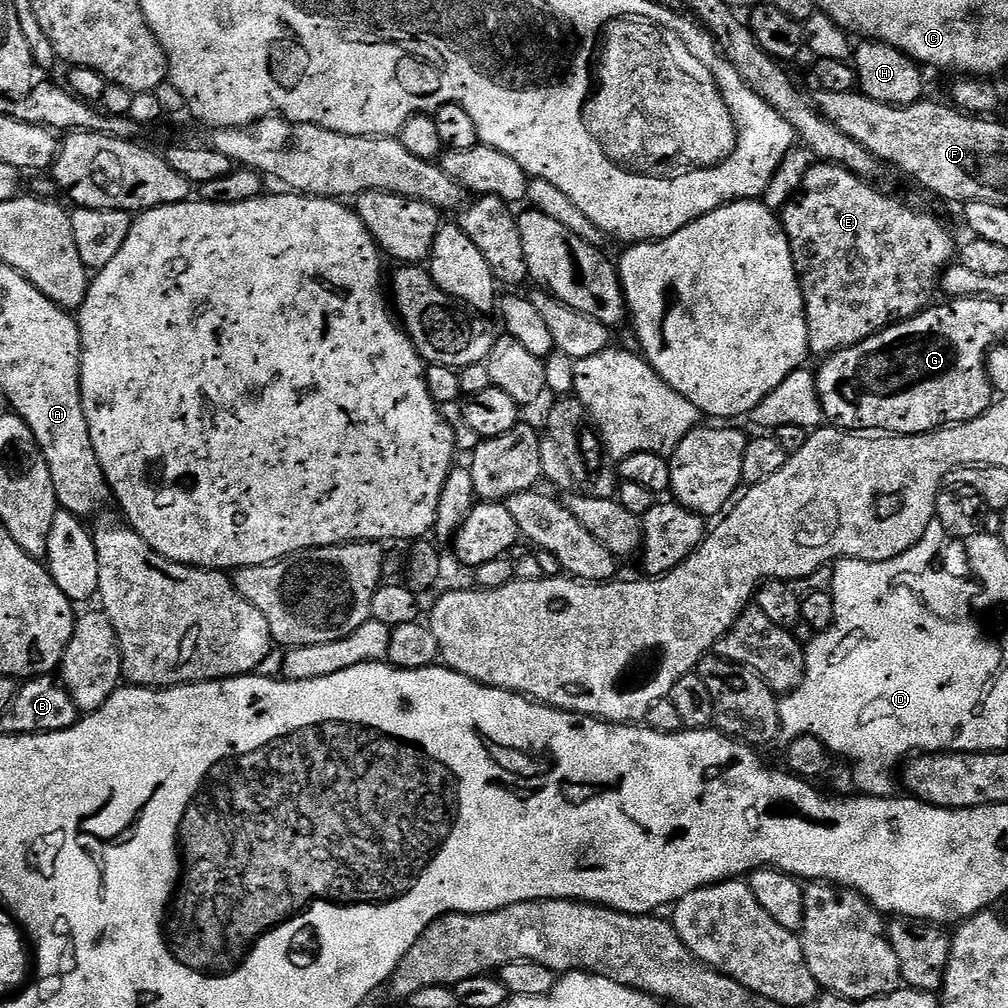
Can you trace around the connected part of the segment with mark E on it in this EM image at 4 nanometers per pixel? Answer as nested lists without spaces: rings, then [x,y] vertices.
[[[827,162],[813,163],[813,168],[800,180],[800,189],[796,192],[796,197],[785,206],[782,211],[782,223],[786,230],[786,238],[790,242],[790,254],[794,258],[794,266],[798,274],[798,282],[802,290],[802,298],[806,306],[806,326],[808,327],[808,350],[813,357],[827,358],[836,352],[846,350],[874,334],[878,334],[883,328],[889,328],[901,320],[908,320],[912,316],[917,316],[925,308],[933,303],[932,291],[935,293],[938,288],[938,277],[949,264],[953,263],[958,252],[958,240],[952,237],[952,232],[935,216],[932,212],[919,212],[916,208],[911,208],[904,200],[899,200],[896,196],[891,196],[888,192],[883,192],[880,188],[875,188],[875,183],[856,176],[850,170],[846,170],[837,164]]]

